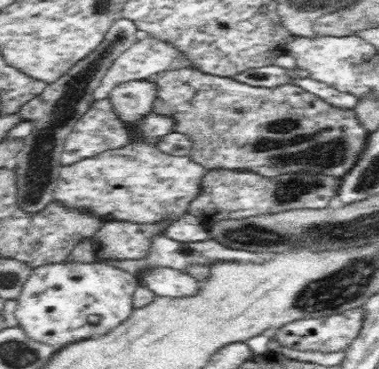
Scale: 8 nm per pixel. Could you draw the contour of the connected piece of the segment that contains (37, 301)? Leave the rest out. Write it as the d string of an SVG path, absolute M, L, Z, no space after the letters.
M54 262L32 268L18 298L16 318L26 334L42 344L64 348L70 342L92 340L110 334L120 322L130 318L132 296L140 282L134 274L110 262Z

